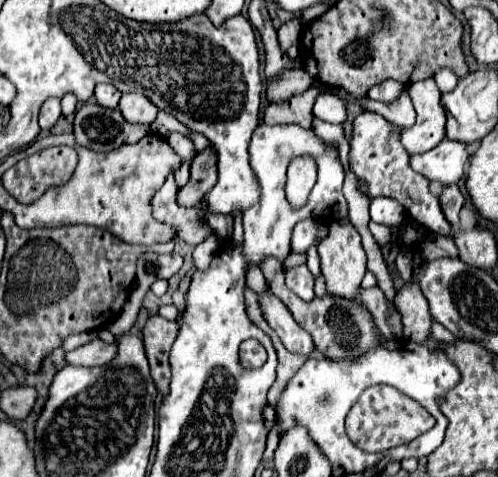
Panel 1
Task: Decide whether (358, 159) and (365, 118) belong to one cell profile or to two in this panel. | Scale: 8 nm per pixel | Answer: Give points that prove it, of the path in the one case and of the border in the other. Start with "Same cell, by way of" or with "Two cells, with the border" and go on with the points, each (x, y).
Same cell, by way of (362, 145)

